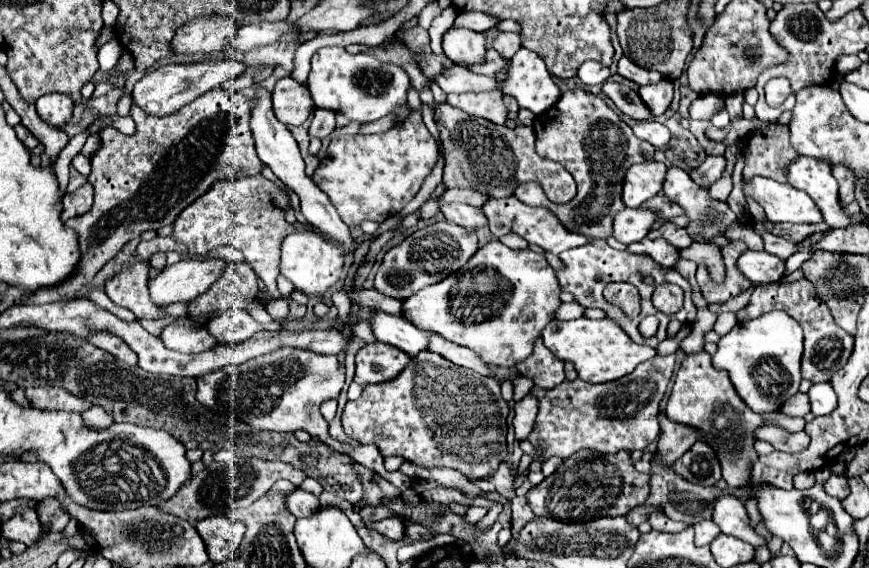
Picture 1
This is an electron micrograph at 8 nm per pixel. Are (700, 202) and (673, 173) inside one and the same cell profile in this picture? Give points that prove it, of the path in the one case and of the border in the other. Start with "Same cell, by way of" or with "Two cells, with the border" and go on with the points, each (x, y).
Same cell, by way of (698, 204)

